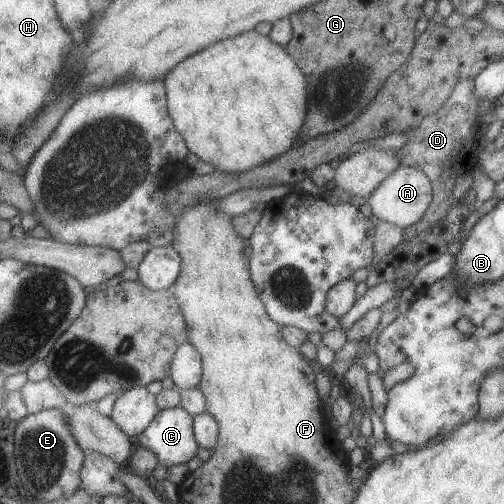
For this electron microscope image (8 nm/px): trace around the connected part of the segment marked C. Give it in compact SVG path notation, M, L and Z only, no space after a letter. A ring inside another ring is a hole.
M180 406L159 409L134 442L135 446L150 450L165 467L191 460L198 446L192 431L192 416Z

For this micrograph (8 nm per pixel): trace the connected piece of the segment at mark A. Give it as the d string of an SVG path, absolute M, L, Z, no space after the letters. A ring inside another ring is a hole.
M404 163L388 174L381 184L365 198L365 210L378 220L390 222L404 229L416 223L424 215L431 199L432 186L428 176L410 163Z

